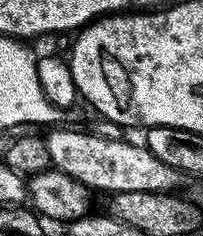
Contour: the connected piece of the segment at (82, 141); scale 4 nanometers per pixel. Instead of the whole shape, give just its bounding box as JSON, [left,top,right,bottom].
[46,129,186,195]

